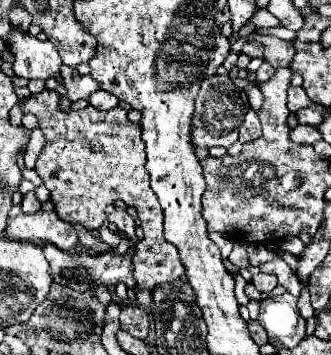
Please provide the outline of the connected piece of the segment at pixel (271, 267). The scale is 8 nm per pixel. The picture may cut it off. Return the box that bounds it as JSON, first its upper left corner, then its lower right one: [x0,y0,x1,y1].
[260,260,302,296]

